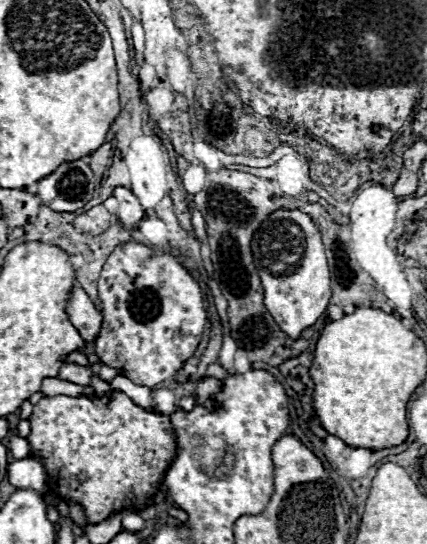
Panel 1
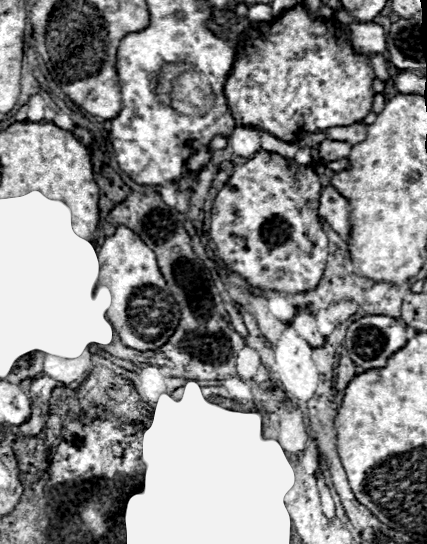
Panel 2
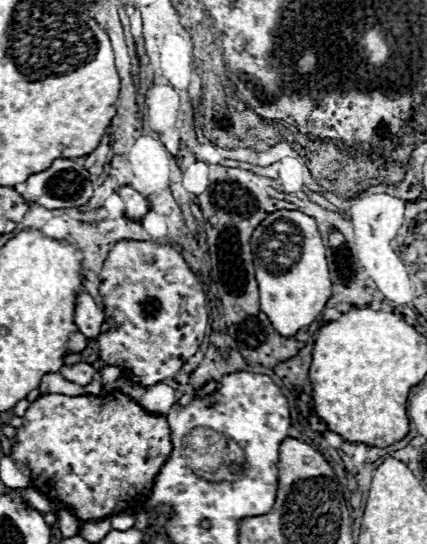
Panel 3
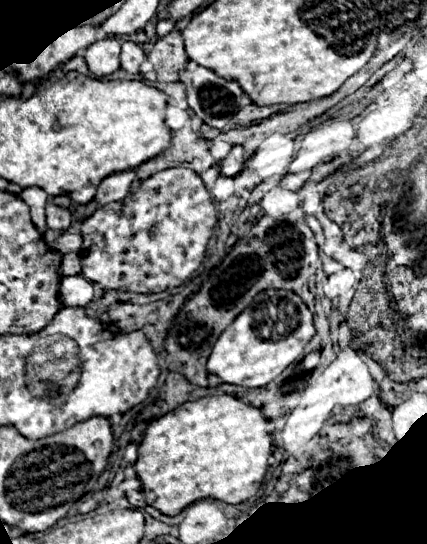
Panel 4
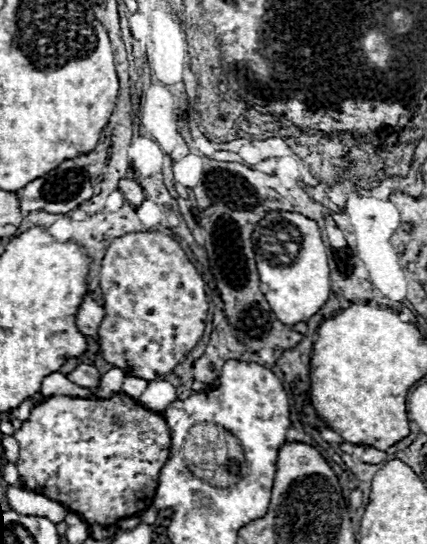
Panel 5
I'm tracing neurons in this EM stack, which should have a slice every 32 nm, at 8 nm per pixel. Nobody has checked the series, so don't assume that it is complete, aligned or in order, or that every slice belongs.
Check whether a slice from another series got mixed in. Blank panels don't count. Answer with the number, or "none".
none

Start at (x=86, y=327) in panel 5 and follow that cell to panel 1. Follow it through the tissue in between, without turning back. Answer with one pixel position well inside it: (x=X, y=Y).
(x=83, y=314)

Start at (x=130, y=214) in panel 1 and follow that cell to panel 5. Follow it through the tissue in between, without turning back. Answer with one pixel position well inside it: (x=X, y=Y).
(x=133, y=191)

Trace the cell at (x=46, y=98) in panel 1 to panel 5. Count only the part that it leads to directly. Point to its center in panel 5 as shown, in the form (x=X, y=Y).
(x=43, y=89)

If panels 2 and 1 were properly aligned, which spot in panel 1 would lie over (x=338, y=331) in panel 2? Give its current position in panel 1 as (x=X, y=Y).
(x=100, y=198)

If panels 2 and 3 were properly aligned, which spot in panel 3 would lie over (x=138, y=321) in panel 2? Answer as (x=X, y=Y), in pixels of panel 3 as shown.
(x=292, y=240)

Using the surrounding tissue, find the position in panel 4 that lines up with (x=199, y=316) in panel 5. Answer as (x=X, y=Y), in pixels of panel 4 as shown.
(x=169, y=280)

